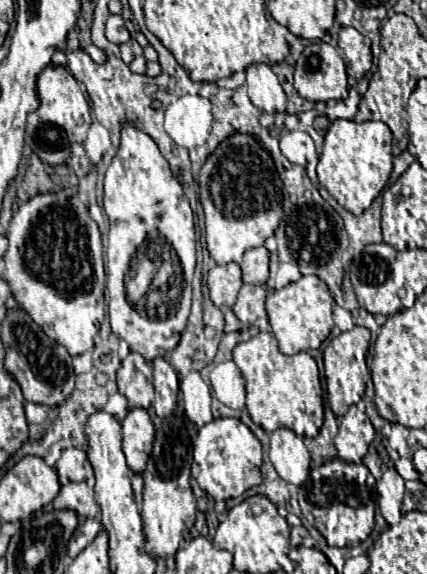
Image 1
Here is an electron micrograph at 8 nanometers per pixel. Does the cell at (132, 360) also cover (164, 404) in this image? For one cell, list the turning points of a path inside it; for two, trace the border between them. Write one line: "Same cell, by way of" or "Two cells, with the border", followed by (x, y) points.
Two cells, with the border (150, 410), (154, 398), (154, 386), (152, 383), (152, 363)

